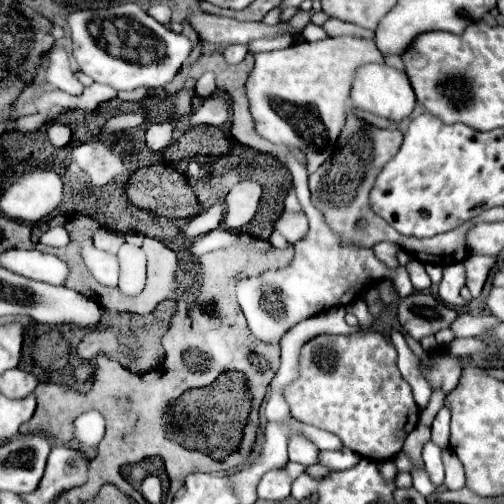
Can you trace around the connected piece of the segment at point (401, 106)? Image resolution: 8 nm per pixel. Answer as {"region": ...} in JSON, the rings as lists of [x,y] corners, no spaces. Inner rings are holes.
{"region":[[[364,64],[360,68],[356,68],[356,76],[352,82],[352,92],[350,92],[352,104],[360,110],[368,110],[372,114],[390,118],[392,122],[400,122],[402,118],[410,116],[412,108],[414,108],[414,90],[408,82],[408,76],[388,64]]]}

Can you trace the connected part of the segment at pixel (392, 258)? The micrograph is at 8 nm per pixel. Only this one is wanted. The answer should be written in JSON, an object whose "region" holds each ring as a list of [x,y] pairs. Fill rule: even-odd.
{"region":[[[380,242],[374,248],[374,254],[378,260],[382,260],[386,266],[396,266],[398,264],[398,246],[392,242]]]}

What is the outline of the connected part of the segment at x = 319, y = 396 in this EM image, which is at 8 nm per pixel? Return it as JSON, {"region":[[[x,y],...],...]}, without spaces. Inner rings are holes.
{"region":[[[358,330],[346,336],[322,334],[312,338],[302,348],[300,378],[284,390],[284,396],[294,418],[336,434],[346,448],[370,460],[394,458],[402,450],[406,436],[420,420],[420,410],[412,398],[412,388],[396,368],[396,348],[384,332],[376,330]]]}

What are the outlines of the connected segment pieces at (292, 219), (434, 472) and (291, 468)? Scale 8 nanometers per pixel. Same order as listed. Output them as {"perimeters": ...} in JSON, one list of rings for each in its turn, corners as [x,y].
{"perimeters":[[[[282,212],[276,222],[274,222],[274,228],[290,242],[298,242],[300,238],[306,236],[308,232],[308,220],[306,220],[306,214],[304,212]]],[[[432,440],[426,442],[424,450],[422,450],[422,460],[426,464],[426,470],[430,474],[430,480],[436,486],[442,486],[444,482],[444,464],[442,464],[442,448],[436,446]]],[[[288,462],[286,466],[266,472],[256,488],[258,498],[260,500],[284,500],[290,496],[290,486],[292,480],[296,480],[296,476],[300,476],[306,470],[304,464],[294,464]]]]}

